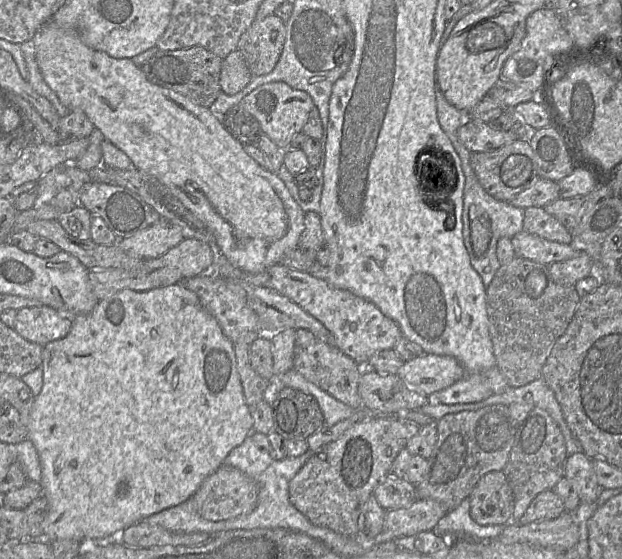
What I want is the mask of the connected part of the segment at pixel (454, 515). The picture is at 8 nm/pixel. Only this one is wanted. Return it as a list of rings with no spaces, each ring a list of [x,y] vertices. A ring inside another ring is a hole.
[[[465,498],[456,508],[441,517],[435,531],[442,537],[447,537],[450,543],[454,538],[461,539],[496,539],[505,525],[480,525],[470,515],[470,498]]]

